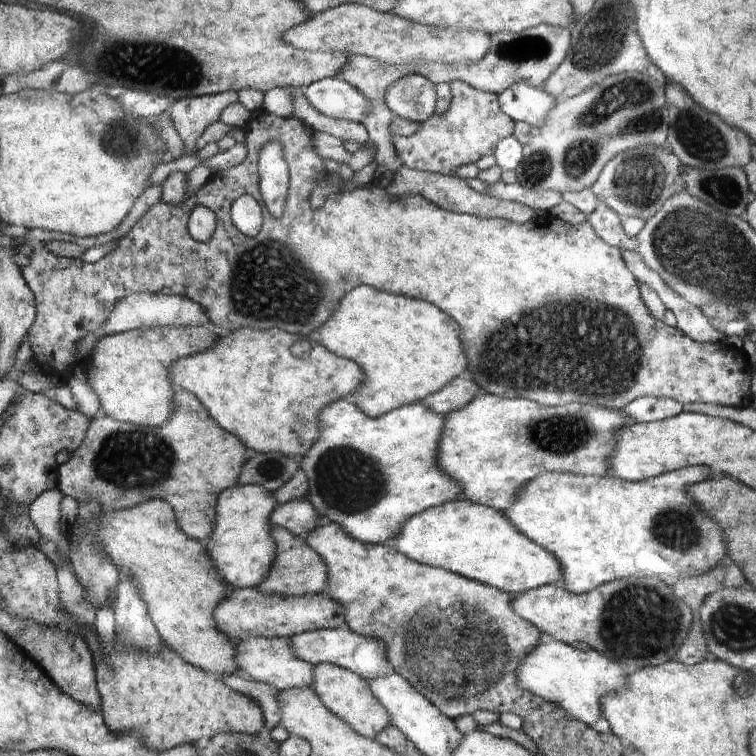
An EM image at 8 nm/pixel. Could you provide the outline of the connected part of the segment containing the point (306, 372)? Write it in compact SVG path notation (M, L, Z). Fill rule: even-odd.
M242 327L234 334L220 337L213 349L181 358L171 366L169 374L175 388L195 394L211 417L224 430L236 434L250 453L282 453L297 459L302 458L319 440L320 411L331 402L349 399L367 380L367 374L359 363L334 354L322 343L310 338L302 340L298 334L288 334L277 328L258 330L250 327ZM296 342L310 344L308 356L298 358L292 354L292 346Z

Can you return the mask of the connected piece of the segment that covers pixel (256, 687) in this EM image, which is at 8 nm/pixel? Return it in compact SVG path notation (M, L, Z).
M225 675L220 677L229 687L235 691L240 691L253 699L263 709L266 715L266 729L270 732L279 725L281 719L281 704L279 703L279 691L275 686L253 679L250 676Z

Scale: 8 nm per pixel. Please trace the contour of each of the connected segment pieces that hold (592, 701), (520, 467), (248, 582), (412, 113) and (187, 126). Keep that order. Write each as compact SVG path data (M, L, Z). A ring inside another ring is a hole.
M542 633L539 645L520 663L518 682L521 687L561 706L565 713L588 726L603 716L603 698L628 687L628 667L609 659L597 650L581 650Z
M480 392L476 395L472 402L469 402L464 408L457 411L452 411L446 416L447 425L443 430L443 437L439 442L439 466L445 473L448 473L453 479L456 479L462 486L464 486L464 497L470 499L472 502L495 508L503 513L516 502L517 495L530 481L534 481L542 473L576 473L577 475L596 475L599 477L612 477L613 468L611 460L613 454L616 452L617 439L619 438L619 430L626 426L632 426L630 422L631 416L628 416L623 409L613 409L603 406L594 406L594 404L568 404L568 406L549 407L541 405L536 401L530 399L516 398L502 398L490 393Z
M234 485L223 490L219 494L218 506L216 507L215 529L211 537L205 542L207 551L211 554L217 571L234 587L257 587L263 584L263 580L271 573L271 566L275 564L275 539L272 538L271 530L274 526L271 522L271 514L275 512L279 504L274 499L271 491L256 485Z
M404 75L387 90L385 103L396 117L423 123L435 114L439 99L435 86L424 75Z
M229 90L220 94L200 95L178 99L168 116L185 144L187 155L196 155L197 140L207 126L219 120L227 106L240 103L238 93Z

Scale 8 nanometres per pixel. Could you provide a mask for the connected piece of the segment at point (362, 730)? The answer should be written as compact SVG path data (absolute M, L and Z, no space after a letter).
M330 663L315 665L315 682L312 688L322 699L324 706L331 710L338 718L347 722L358 734L374 739L375 736L391 724L391 715L388 714L383 703L372 694L367 679L360 675Z

